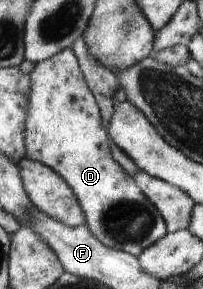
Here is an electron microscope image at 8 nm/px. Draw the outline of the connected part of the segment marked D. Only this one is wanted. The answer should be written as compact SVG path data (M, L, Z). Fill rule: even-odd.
M72 48L64 50L46 61L37 63L30 75L33 88L25 133L27 157L50 166L65 178L85 210L89 231L104 245L139 258L146 248L166 237L169 233L167 223L154 202L140 189L135 177L128 175L113 156L111 137L103 121L101 106L98 105L93 90L89 88L85 74L82 73L77 53Z

